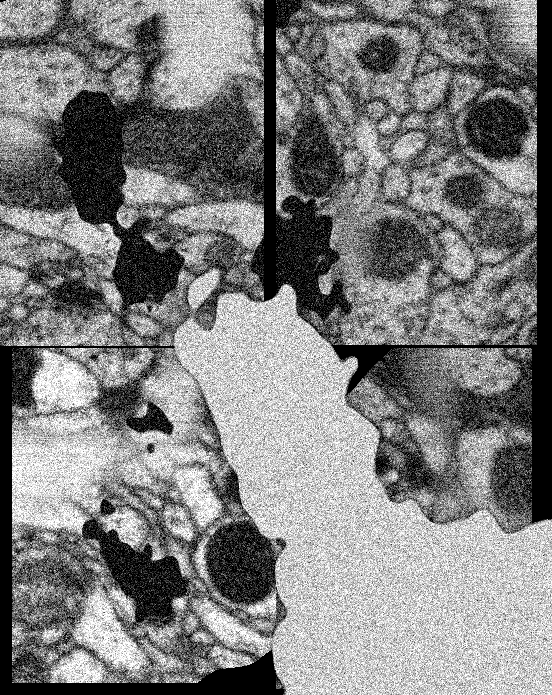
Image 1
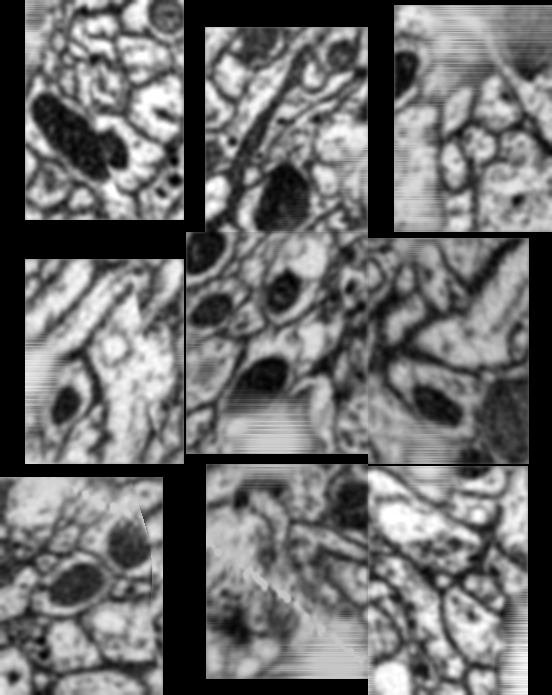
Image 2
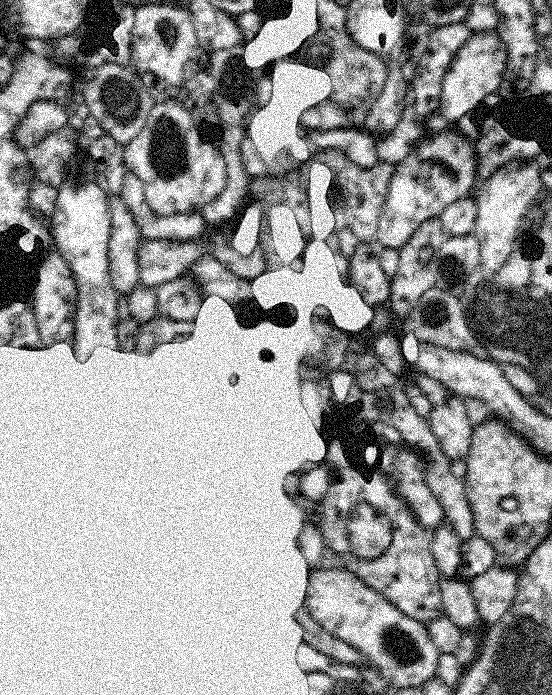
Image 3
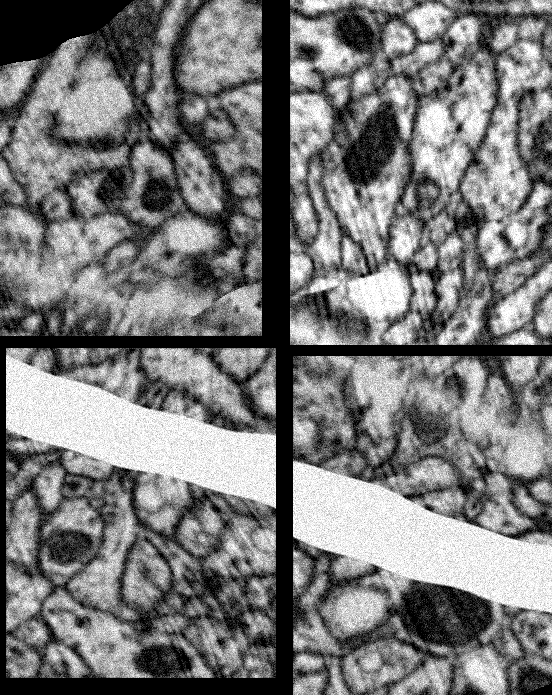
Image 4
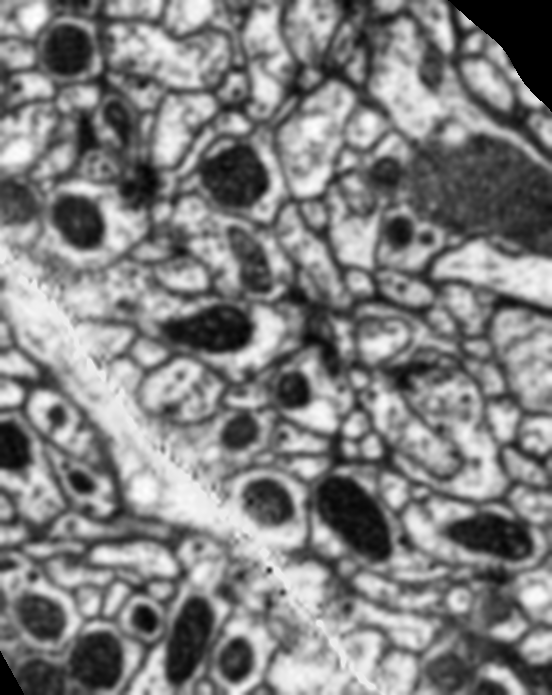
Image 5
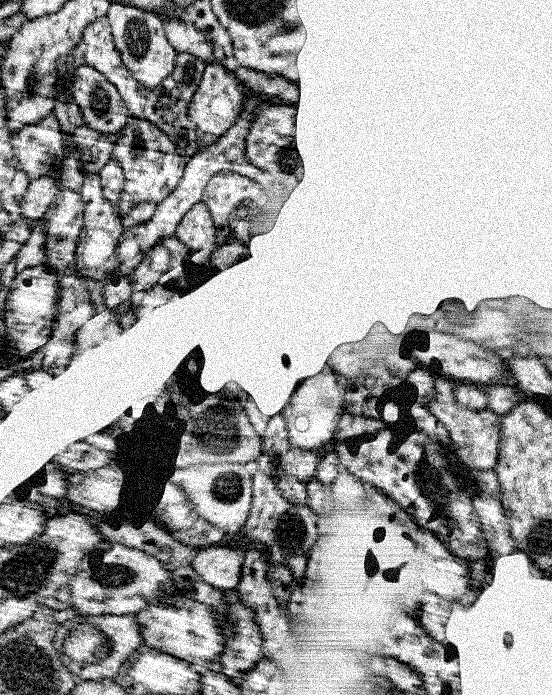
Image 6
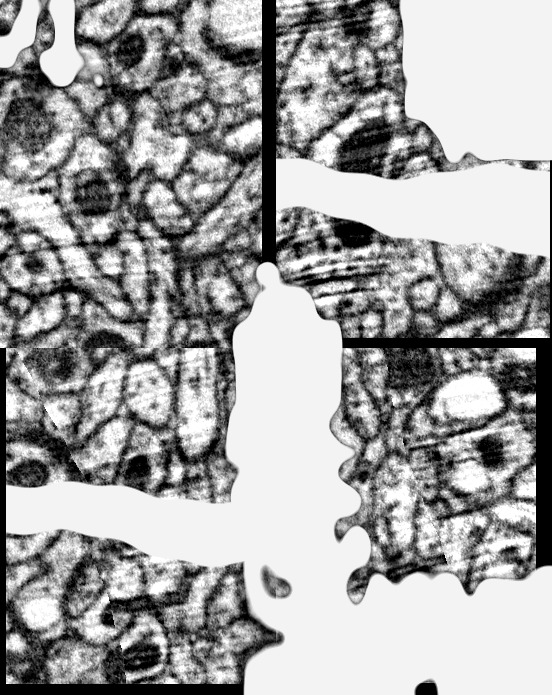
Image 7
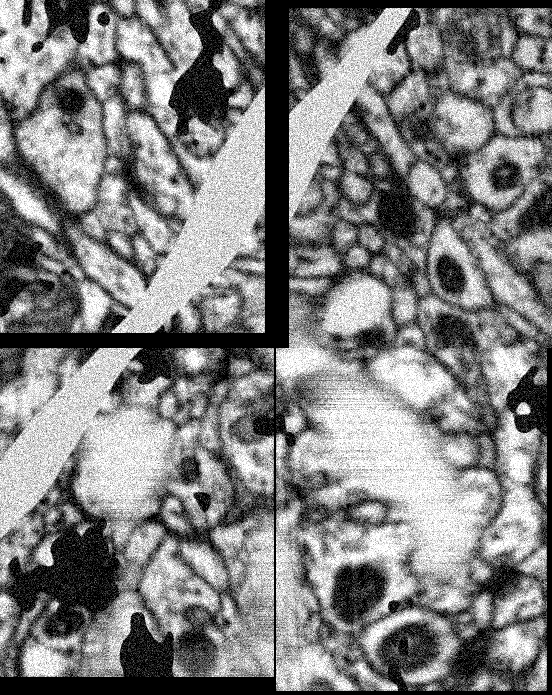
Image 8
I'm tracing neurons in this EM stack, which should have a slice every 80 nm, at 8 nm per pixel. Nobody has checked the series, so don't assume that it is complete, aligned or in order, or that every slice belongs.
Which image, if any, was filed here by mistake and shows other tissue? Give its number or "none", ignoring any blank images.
1

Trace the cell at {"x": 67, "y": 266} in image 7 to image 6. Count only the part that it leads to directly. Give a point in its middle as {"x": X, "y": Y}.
{"x": 132, "y": 246}

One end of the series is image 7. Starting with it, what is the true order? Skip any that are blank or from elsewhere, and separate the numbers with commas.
7, 4, 6, 8, 3, 2, 5

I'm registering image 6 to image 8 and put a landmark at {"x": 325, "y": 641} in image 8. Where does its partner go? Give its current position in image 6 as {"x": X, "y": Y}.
{"x": 147, "y": 95}

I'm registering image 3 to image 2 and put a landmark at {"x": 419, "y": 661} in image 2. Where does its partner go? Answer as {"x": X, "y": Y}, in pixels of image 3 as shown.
{"x": 413, "y": 46}

